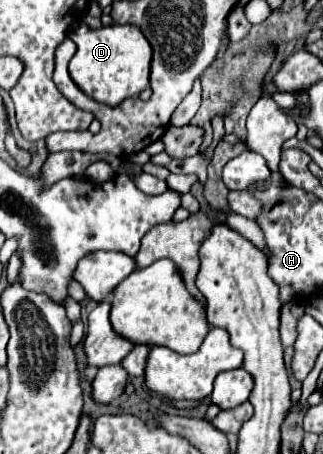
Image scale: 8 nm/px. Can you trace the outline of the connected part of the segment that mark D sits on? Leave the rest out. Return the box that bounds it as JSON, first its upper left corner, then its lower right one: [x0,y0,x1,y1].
[70,21,152,107]

